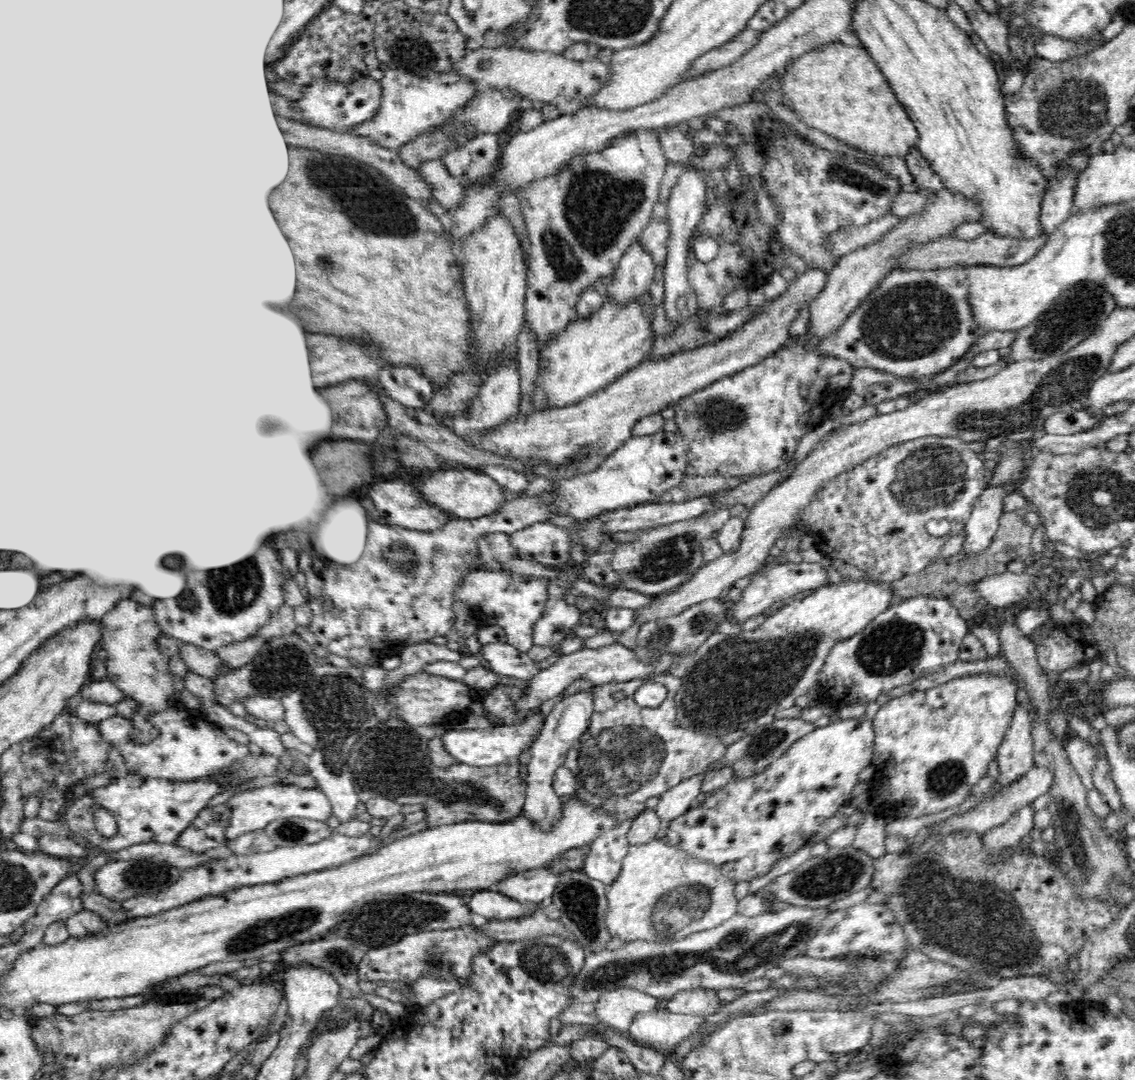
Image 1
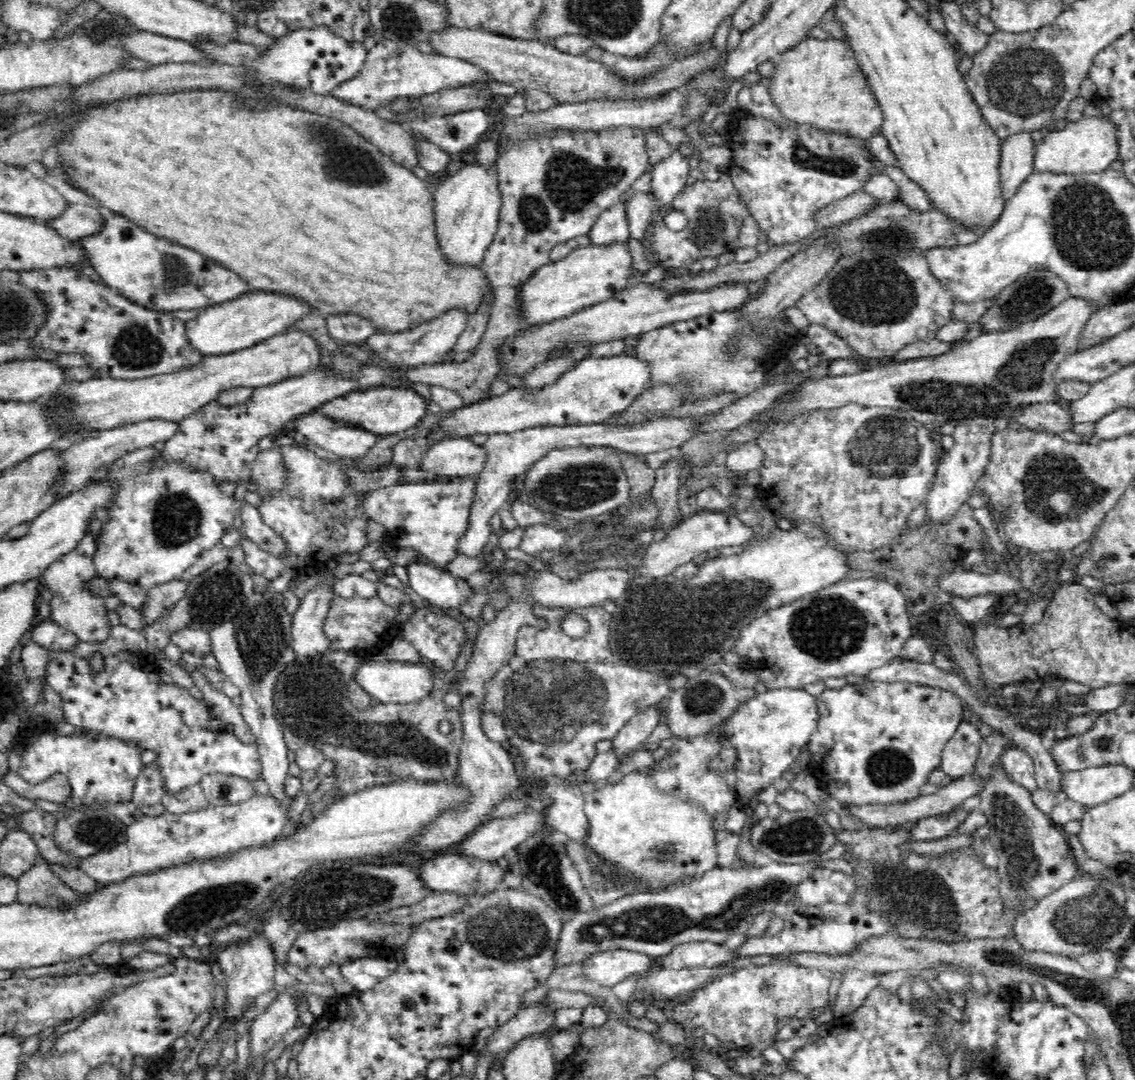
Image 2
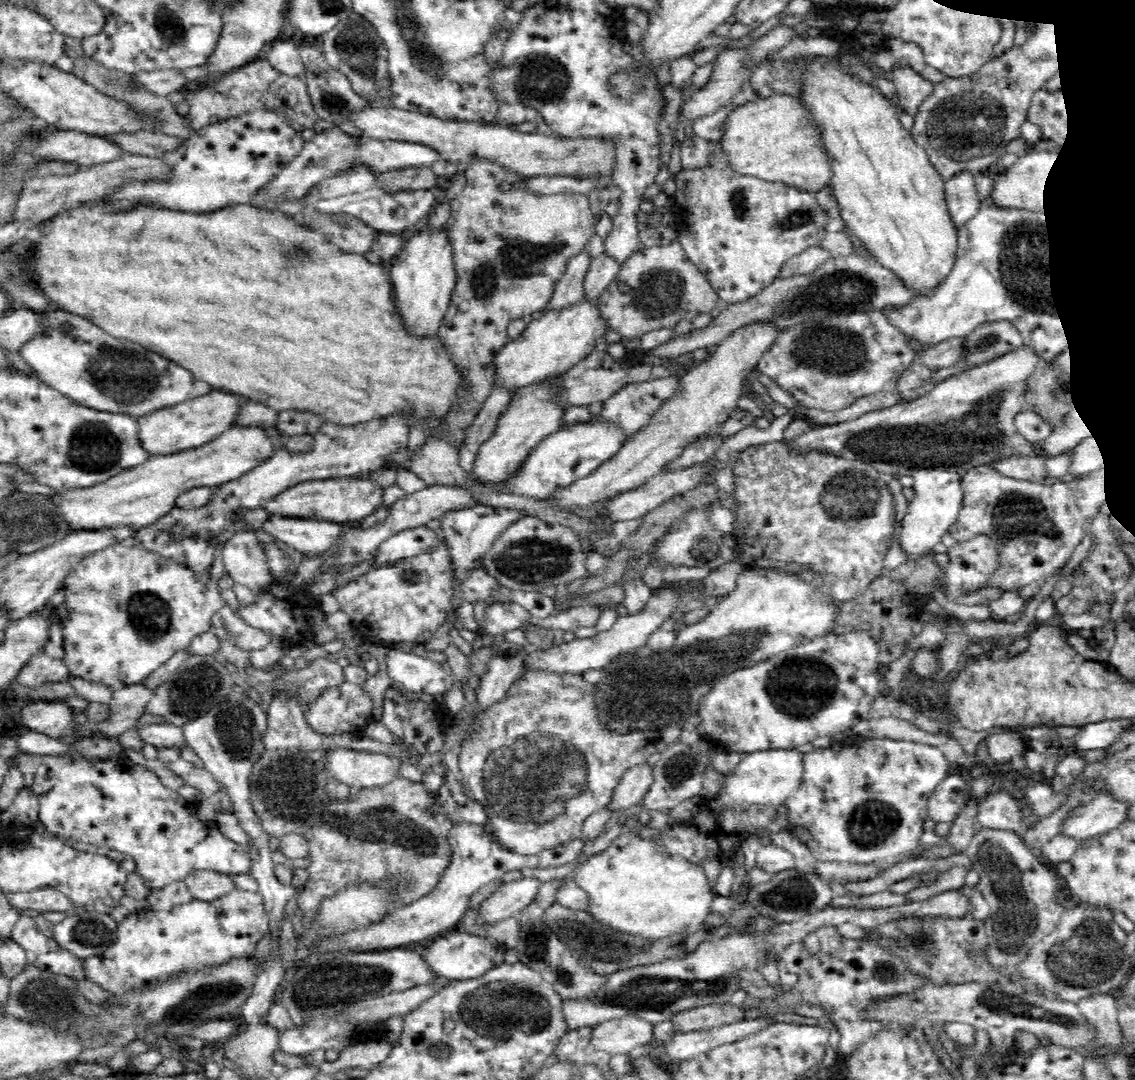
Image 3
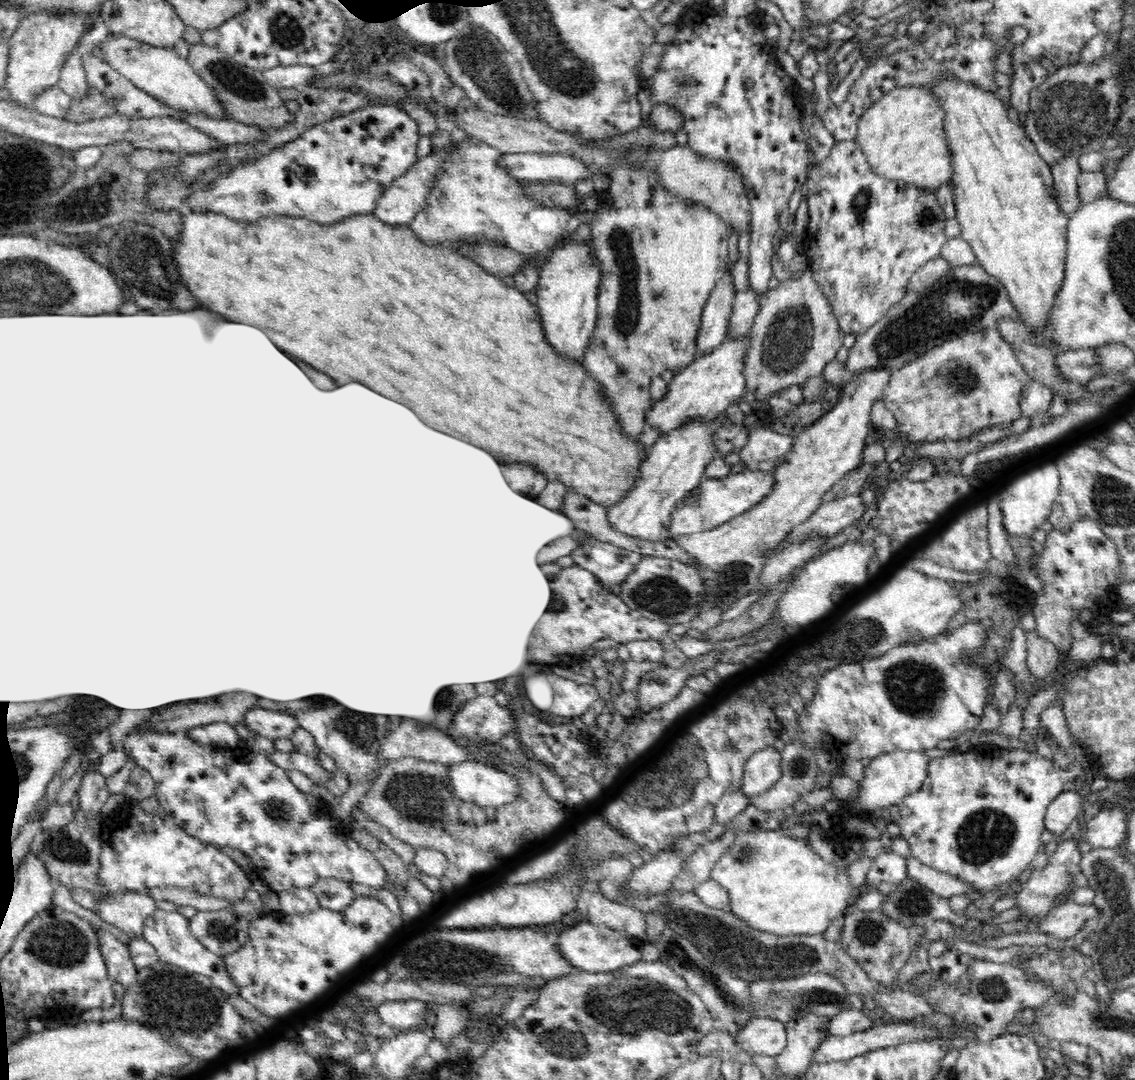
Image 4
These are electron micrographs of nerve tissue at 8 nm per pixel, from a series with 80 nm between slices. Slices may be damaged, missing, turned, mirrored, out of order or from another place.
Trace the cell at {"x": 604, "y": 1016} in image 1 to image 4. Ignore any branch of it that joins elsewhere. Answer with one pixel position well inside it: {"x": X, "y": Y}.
{"x": 767, "y": 1037}

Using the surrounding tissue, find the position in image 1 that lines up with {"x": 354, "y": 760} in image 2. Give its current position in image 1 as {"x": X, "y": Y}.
{"x": 428, "y": 808}

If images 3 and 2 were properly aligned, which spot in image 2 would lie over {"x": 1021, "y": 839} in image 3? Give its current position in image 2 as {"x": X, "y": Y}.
{"x": 1035, "y": 795}

